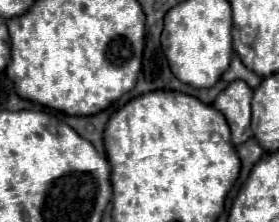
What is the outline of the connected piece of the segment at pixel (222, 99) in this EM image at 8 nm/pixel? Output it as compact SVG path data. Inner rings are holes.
M233 80L213 102L231 126L233 144L243 144L251 138L251 96L253 90L243 80Z

